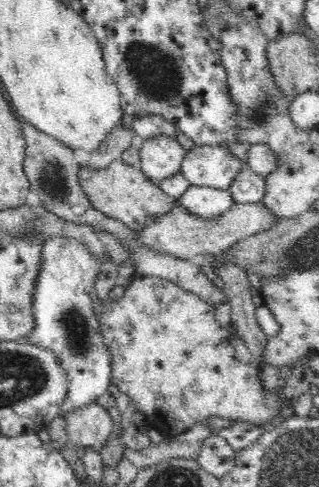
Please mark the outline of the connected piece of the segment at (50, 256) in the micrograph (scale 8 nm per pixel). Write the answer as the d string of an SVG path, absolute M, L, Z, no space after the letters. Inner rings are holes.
M58 235L44 241L38 278L34 284L34 330L26 341L50 350L66 371L68 394L60 406L60 416L94 403L111 384L110 351L99 333L99 317L94 314L94 303L90 298L94 281L100 274L100 265L77 240Z

